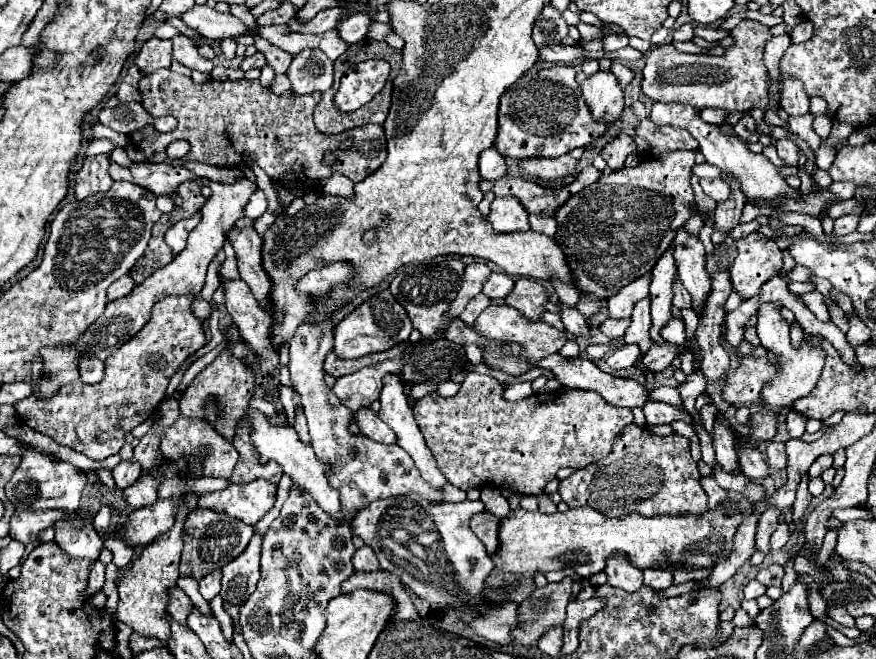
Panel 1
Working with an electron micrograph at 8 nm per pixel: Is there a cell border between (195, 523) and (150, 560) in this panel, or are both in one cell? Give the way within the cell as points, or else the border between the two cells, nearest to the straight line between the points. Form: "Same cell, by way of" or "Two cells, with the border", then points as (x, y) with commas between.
Two cells, with the border (179, 577), (179, 563), (181, 560), (181, 551), (183, 550), (182, 530), (184, 522), (186, 521), (186, 516), (191, 511)

